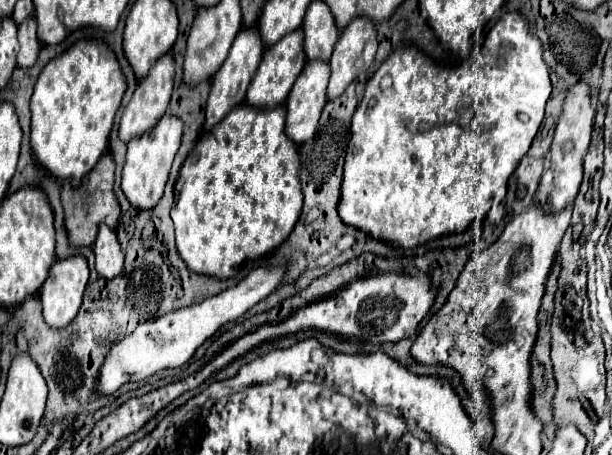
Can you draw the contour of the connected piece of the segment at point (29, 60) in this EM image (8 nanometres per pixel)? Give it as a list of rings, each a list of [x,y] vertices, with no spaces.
[[[28,17],[24,23],[18,25],[18,41],[20,41],[20,51],[18,51],[18,67],[22,69],[28,69],[36,63],[36,57],[38,57],[38,51],[42,47],[42,43],[38,41],[38,35],[36,35],[36,21],[34,17]]]

